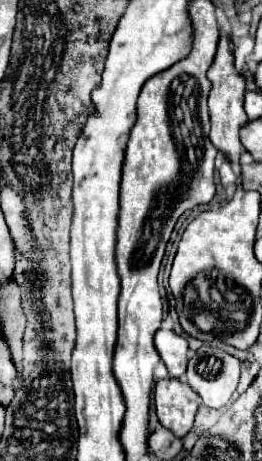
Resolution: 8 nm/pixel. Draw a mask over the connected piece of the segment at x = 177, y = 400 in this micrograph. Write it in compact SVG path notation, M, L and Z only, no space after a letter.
M166 378L154 386L154 404L160 424L168 428L176 438L184 438L198 410L198 394L182 380Z

